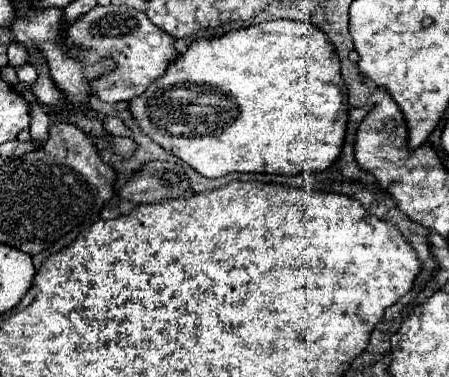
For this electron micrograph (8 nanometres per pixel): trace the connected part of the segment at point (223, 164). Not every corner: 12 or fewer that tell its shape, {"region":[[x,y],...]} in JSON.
{"region":[[326,34],[194,40],[130,114],[198,174],[298,174],[342,150]]}

